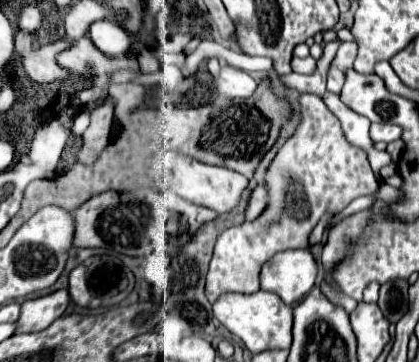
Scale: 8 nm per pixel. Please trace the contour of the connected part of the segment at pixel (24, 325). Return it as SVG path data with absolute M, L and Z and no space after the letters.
M56 290L52 294L24 300L20 304L20 316L16 320L16 332L40 332L60 318L70 302L68 290Z

